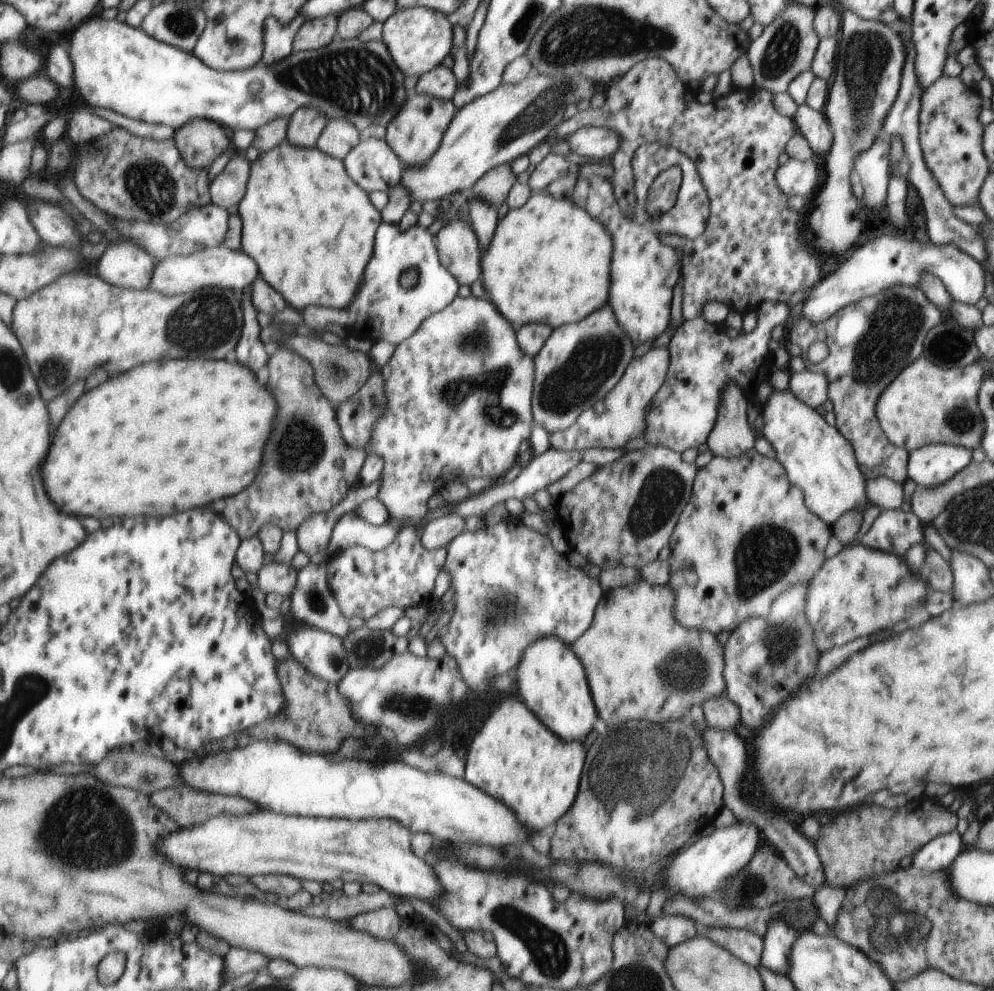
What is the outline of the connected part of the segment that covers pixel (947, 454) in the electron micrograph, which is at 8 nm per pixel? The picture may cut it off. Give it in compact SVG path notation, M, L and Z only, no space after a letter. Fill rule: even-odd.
M929 444L910 452L907 476L917 487L937 488L970 466L973 452L954 444Z

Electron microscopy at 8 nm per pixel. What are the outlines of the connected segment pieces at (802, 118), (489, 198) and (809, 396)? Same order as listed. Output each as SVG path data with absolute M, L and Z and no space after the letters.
M804 103L798 106L792 119L795 121L798 134L808 140L816 156L822 157L832 142L832 131L824 113L816 112Z
M510 163L502 164L488 171L479 183L475 184L472 197L480 198L494 207L499 207L506 200L508 192L511 192L515 183L516 176L510 170Z
M808 370L790 371L789 390L812 408L818 408L826 402L826 386L830 386L830 383L826 382L823 374L814 374Z

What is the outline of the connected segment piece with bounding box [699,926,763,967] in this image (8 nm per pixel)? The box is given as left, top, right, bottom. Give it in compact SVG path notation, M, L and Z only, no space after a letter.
M710 926L699 934L710 938L718 946L732 953L732 956L740 958L746 964L758 967L761 964L761 954L763 952L763 937L750 932L749 930L738 928L720 928Z

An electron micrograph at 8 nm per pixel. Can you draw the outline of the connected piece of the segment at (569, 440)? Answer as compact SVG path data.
M668 347L651 348L646 354L636 357L624 372L623 378L602 400L598 400L592 408L585 410L571 427L549 433L551 448L554 450L620 448L626 444L626 440L644 436L646 408L666 382L666 372L670 372L668 368L671 368L671 364L668 364Z

